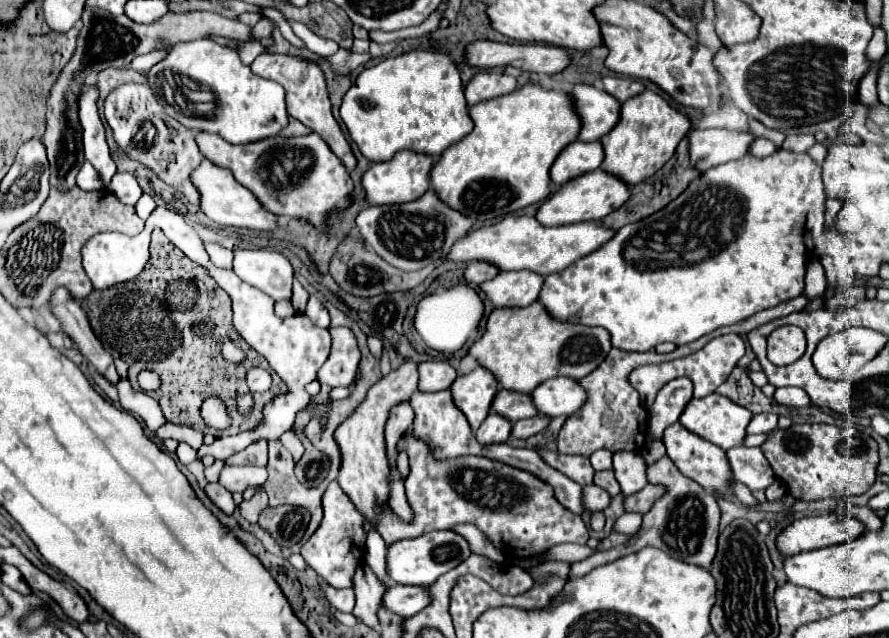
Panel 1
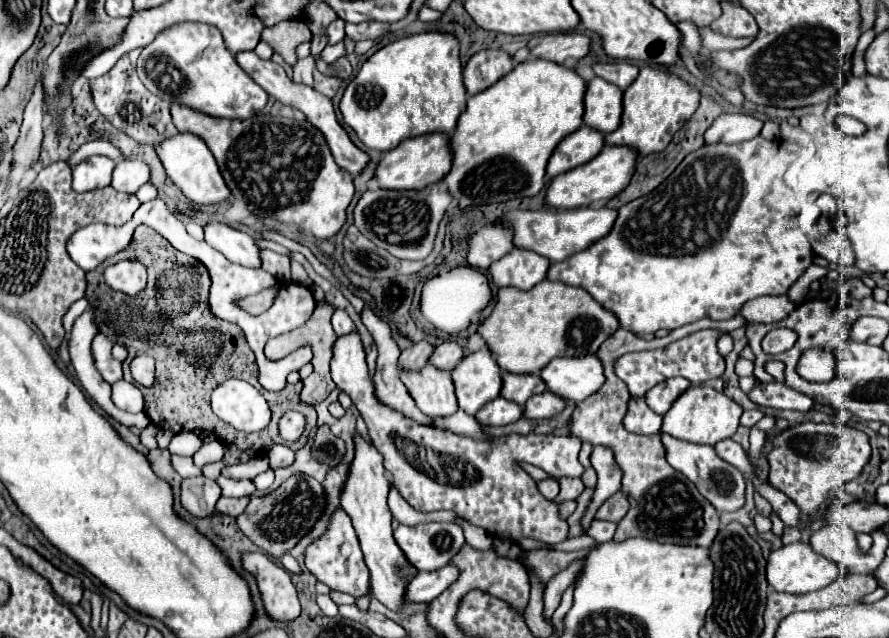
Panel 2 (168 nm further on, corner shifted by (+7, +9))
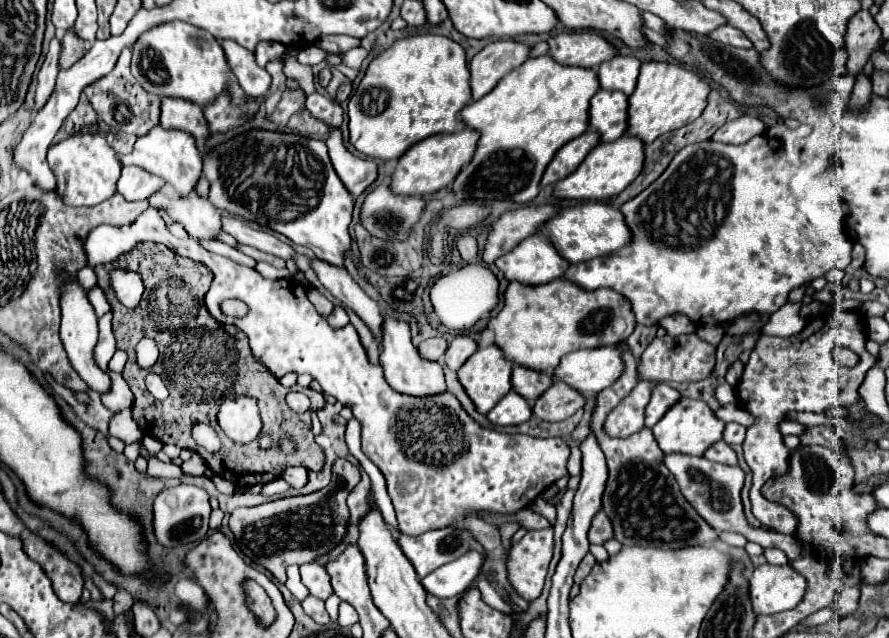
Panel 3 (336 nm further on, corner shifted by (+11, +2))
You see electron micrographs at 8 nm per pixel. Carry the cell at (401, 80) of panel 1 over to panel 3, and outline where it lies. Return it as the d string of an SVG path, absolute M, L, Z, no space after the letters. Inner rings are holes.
M412 35L398 39L392 47L370 61L364 79L348 101L350 143L372 159L398 159L414 143L436 133L458 133L464 129L460 109L470 101L470 73L466 67L464 49L442 35Z

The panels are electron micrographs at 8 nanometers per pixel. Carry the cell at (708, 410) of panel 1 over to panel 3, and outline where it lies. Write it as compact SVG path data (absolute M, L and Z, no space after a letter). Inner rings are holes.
M682 397L668 409L668 413L652 427L654 437L664 453L686 453L686 455L702 455L710 445L716 441L722 441L724 437L724 427L726 423L716 417L716 413L700 399L686 399Z

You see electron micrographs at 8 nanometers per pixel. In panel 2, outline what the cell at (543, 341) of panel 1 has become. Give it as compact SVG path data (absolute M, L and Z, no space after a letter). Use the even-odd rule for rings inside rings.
M544 280L528 292L512 286L500 288L498 302L492 314L480 324L478 334L488 342L502 370L538 374L552 358L594 354L618 328L616 314L596 302L584 288Z

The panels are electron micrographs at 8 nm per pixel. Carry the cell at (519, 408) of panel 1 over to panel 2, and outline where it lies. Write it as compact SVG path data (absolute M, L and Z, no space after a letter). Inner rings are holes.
M504 372L502 396L508 398L508 400L524 404L530 396L540 394L544 390L546 390L546 384L544 384L544 380L538 374L512 374L512 372Z

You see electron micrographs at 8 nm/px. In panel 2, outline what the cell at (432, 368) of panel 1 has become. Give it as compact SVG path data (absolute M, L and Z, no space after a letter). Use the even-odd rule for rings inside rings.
M446 340L440 346L436 346L436 350L428 362L434 366L440 366L442 370L452 372L456 368L456 364L462 360L462 356L464 356L464 348L456 340Z

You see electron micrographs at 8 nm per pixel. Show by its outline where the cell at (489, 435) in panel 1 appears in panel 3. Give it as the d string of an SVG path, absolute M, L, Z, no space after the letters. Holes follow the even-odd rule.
M510 391L492 411L488 411L486 417L492 425L506 427L506 425L520 425L528 421L532 417L532 411L528 401L524 401L524 397Z

